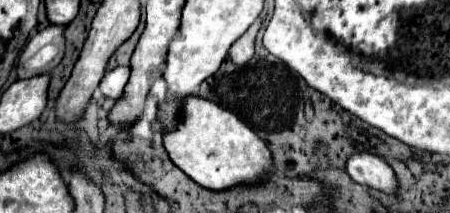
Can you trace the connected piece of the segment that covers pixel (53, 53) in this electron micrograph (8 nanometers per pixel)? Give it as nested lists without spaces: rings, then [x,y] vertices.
[[[49,25],[43,31],[35,33],[17,61],[19,79],[47,73],[61,63],[65,55],[65,25]]]

